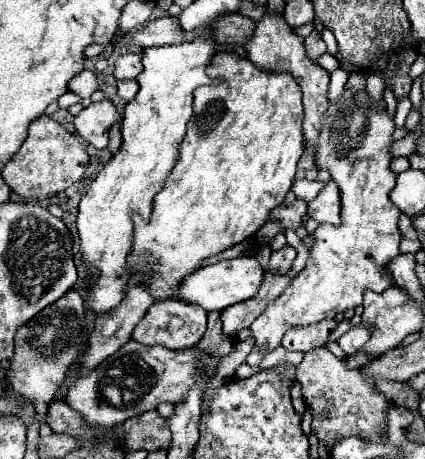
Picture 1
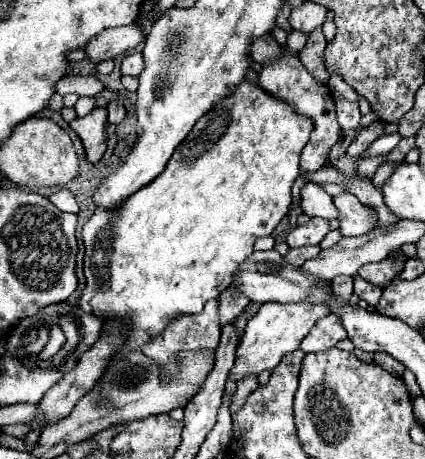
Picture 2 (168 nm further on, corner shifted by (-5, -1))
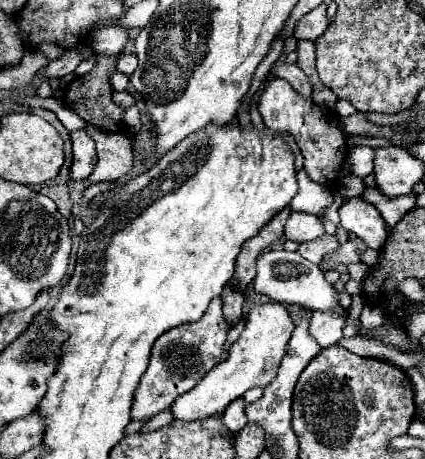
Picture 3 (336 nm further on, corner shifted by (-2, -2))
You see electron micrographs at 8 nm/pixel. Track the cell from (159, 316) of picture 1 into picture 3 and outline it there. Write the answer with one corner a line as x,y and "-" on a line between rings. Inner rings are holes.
213,298
201,320
181,324
179,328
171,328
169,332
161,334
161,338
153,344
149,368
141,376
135,390
131,420
149,420
157,412
169,408
177,396
195,388
197,382
219,362
227,332
229,326
221,314
221,298
-
181,352
187,352
187,356

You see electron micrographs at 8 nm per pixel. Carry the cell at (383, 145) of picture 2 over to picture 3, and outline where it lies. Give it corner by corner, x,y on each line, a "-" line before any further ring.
355,146
349,152
349,162
351,162
351,174
355,176
369,176
373,172
373,158
375,158
375,148
369,146

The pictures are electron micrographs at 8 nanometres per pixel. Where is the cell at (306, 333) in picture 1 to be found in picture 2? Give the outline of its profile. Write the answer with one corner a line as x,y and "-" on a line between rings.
326,315
324,319
316,321
316,327
312,327
310,335
304,337
304,341
300,343
300,349
304,353
326,351
342,339
346,339
346,331
344,331
340,319
336,315

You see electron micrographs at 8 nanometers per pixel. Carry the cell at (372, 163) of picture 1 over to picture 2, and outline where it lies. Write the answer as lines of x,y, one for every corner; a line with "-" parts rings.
264,303
260,309
248,319
244,335
238,345
236,363
232,367
232,375
228,375
234,381
240,381
248,375
260,375
262,371
272,371
286,353
296,351
302,343
302,339
310,333
314,323
328,315
326,305
310,305
310,303

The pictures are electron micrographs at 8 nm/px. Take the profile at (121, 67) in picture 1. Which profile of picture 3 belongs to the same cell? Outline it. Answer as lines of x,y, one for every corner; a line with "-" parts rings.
121,54
117,60
117,70
131,76
137,68
137,56
135,54

